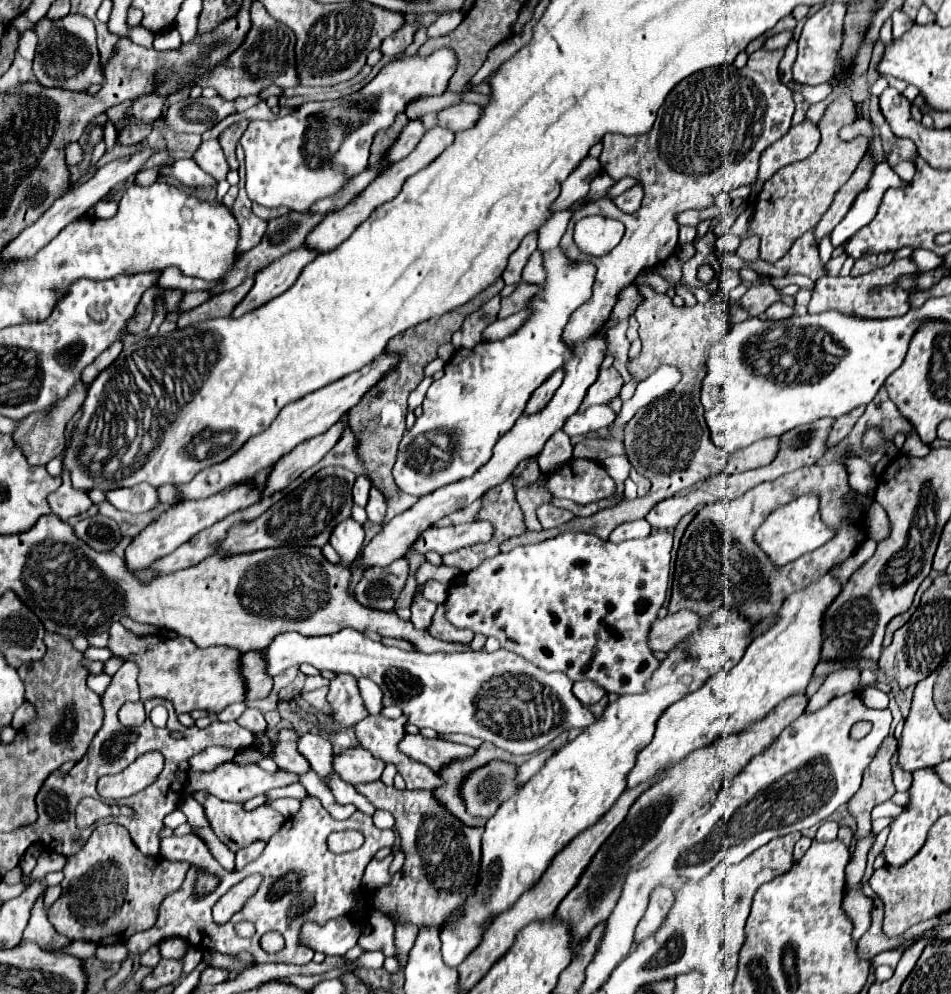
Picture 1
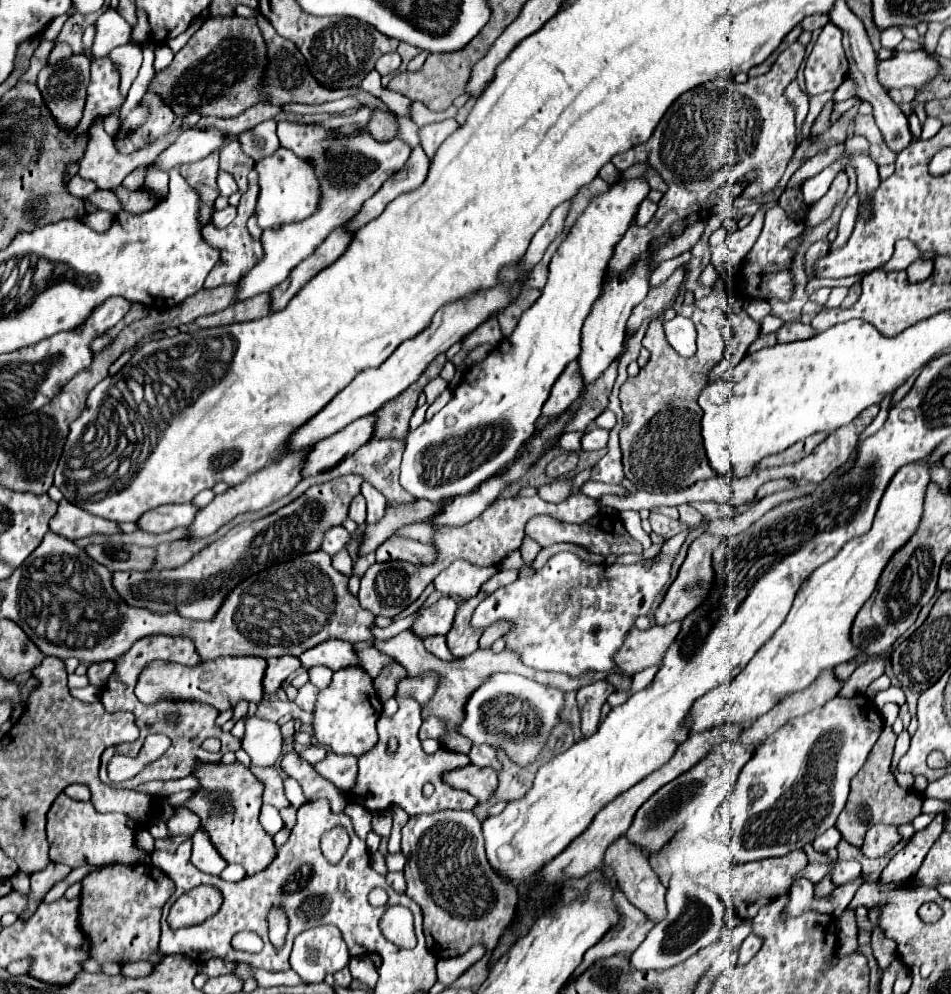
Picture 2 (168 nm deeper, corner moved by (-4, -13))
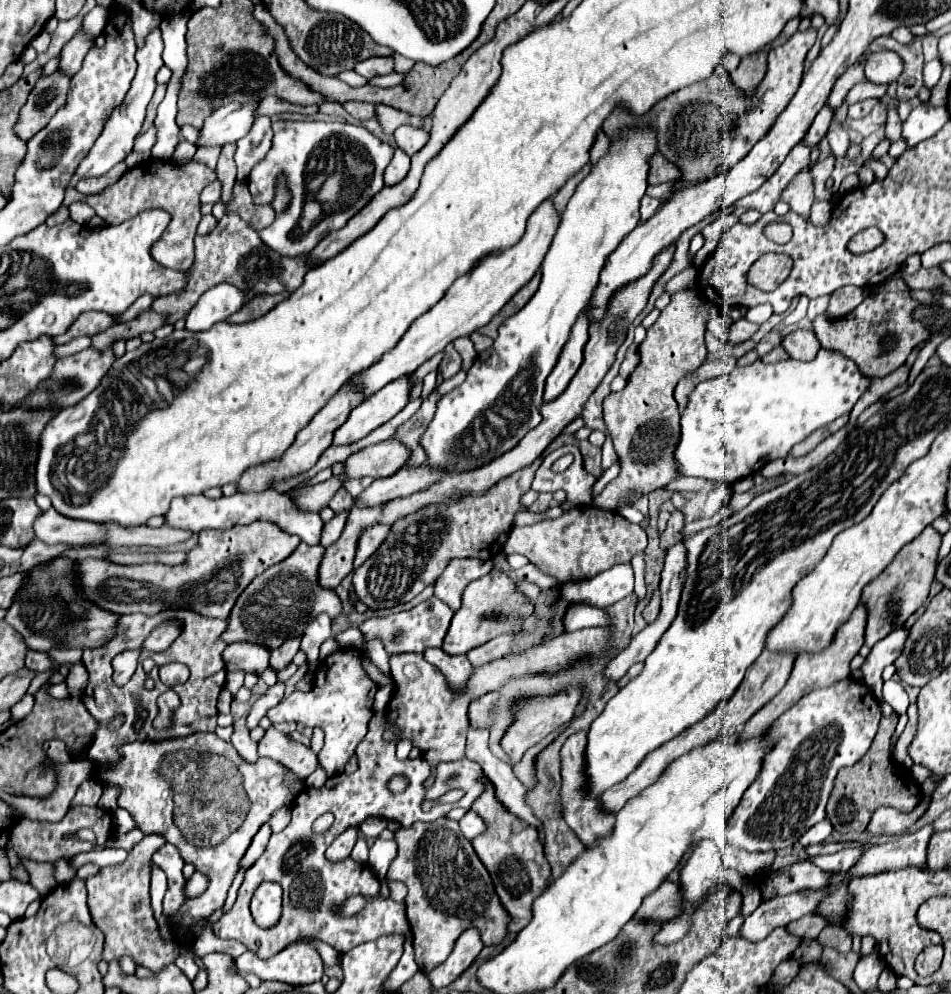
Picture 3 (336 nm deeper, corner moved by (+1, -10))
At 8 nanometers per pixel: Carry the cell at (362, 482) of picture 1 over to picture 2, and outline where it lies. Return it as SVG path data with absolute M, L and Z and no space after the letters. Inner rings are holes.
M357 495L353 501L351 501L351 507L349 507L349 517L357 523L357 525L363 525L365 523L365 501L363 501L363 495Z

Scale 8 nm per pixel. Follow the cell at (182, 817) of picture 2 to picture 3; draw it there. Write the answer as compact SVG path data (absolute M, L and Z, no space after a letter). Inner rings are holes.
M158 834L144 836L130 852L122 864L102 868L96 876L86 880L88 888L88 908L92 922L104 932L104 960L110 962L114 958L132 956L136 964L146 966L152 972L162 970L166 964L174 962L174 954L178 954L176 944L164 942L158 932L158 924L150 906L150 876L152 864L144 856L152 856L158 848L166 843Z

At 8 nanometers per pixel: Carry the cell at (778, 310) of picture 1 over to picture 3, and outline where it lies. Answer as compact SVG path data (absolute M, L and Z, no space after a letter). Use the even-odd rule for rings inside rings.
M796 330L794 334L786 336L782 346L792 358L806 360L806 362L810 358L814 358L814 354L818 354L818 350L820 350L820 342L818 342L816 334L814 332L806 332L806 330Z

